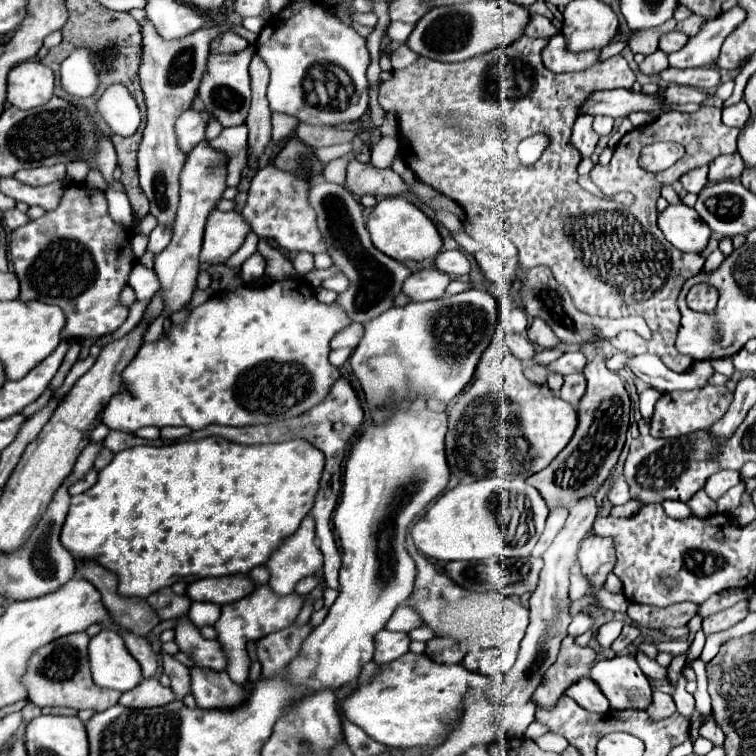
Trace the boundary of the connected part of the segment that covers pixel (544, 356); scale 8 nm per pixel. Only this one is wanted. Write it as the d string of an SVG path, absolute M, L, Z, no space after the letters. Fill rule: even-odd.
M562 348L538 350L538 352L536 352L536 356L532 358L532 362L534 362L534 364L550 364L550 362L554 362L556 358L560 358L562 354L564 354L564 350L562 350Z

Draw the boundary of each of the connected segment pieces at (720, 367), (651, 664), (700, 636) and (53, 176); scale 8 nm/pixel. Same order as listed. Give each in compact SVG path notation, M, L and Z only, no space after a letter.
M731 357L711 360L711 364L715 372L722 373L728 378L730 378L736 371Z
M638 652L638 654L636 654L636 660L638 660L642 672L644 672L648 678L652 678L652 680L662 680L662 678L666 678L666 668L662 668L656 660L648 658L644 652Z
M700 629L700 632L696 634L696 638L690 642L690 648L688 648L688 656L686 656L686 664L688 666L692 666L694 660L700 658L702 648L704 648L704 632Z
M56 164L50 168L30 168L30 170L18 170L16 180L28 184L28 186L42 186L42 184L52 184L56 180L66 180L66 166L64 164Z

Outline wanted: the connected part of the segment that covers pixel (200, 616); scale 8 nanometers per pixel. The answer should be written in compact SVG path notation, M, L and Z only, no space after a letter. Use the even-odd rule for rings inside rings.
M192 602L188 616L198 628L214 626L221 614L221 606L211 602Z

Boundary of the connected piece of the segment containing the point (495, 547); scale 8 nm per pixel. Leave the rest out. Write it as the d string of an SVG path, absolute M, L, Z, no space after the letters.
M490 478L484 480L476 480L472 484L458 484L456 488L444 492L428 510L428 514L424 514L412 528L412 540L416 544L416 548L432 558L432 560L442 560L442 562L450 562L450 560L484 560L484 558L506 558L506 556L514 556L514 548L508 544L504 530L500 526L500 530L496 532L496 516L490 510L490 498L492 498L494 490L490 492Z

